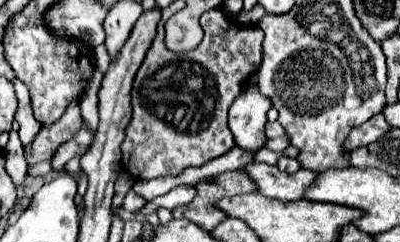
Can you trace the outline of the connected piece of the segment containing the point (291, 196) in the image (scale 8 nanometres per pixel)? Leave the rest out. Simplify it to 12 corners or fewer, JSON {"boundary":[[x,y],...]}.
{"boundary":[[253,162],[243,172],[257,192],[275,200],[299,200],[317,172],[295,174]]}

